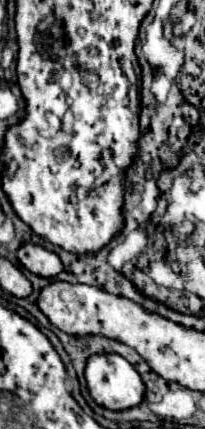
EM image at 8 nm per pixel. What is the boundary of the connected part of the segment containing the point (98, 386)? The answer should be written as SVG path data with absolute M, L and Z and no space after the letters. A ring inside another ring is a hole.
M94 354L90 360L86 360L84 368L84 378L86 378L86 388L94 402L98 406L104 406L108 410L124 410L140 404L144 398L144 382L140 374L134 370L130 362L126 362L118 354Z

